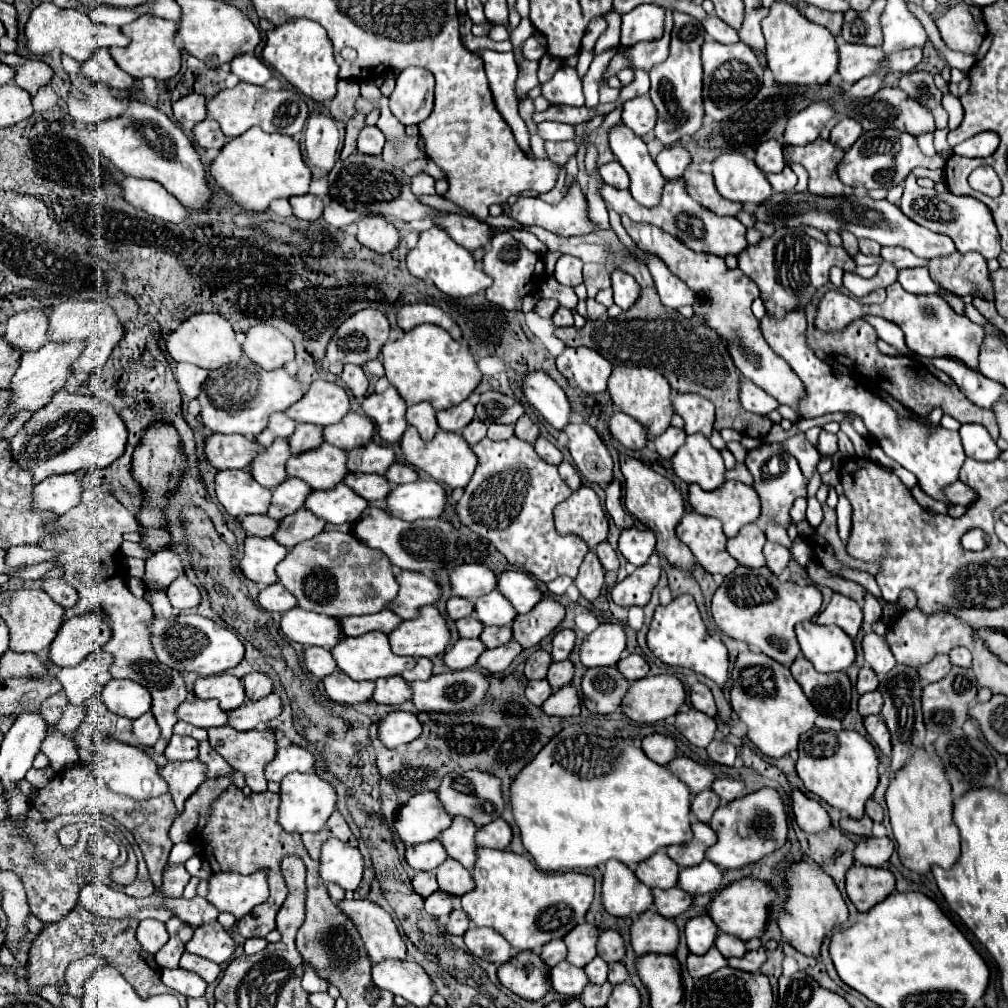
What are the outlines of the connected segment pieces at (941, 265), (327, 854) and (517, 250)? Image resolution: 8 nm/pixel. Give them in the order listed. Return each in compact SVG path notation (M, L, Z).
M952 253L946 257L934 257L928 261L930 277L954 295L978 295L994 299L988 279L986 259L980 253Z
M338 839L326 841L320 849L320 879L330 885L336 883L344 891L354 891L362 881L362 855L356 847L350 847Z
M496 233L492 237L490 249L486 251L486 255L482 259L482 269L486 275L490 275L494 279L492 287L486 289L486 297L504 309L518 309L520 299L528 293L534 293L538 289L540 281L544 279L544 265L540 263L540 257L536 253L528 251L522 243L512 239L512 235L508 235L508 233Z

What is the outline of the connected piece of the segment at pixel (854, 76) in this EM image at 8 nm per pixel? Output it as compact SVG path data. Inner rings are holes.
M840 43L838 53L842 51L842 61L838 65L838 73L846 83L856 83L870 73L876 73L882 67L884 51L882 47L868 47L868 45L852 45ZM842 67L842 69L840 69Z

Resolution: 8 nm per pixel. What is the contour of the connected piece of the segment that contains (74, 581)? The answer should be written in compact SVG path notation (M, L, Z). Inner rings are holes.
M98 487L84 489L82 501L62 517L54 521L54 531L46 535L38 547L56 551L58 555L52 559L58 569L64 571L64 581L78 591L78 601L72 609L68 609L66 619L76 615L84 615L96 607L102 607L108 627L112 631L112 639L102 647L106 653L114 657L110 665L110 673L116 679L132 679L144 685L152 695L152 713L156 717L158 727L162 729L162 739L170 741L172 727L178 721L176 709L186 699L188 691L184 687L182 675L166 665L162 665L150 645L150 631L144 627L144 621L150 621L152 607L144 599L136 599L126 583L126 565L118 563L118 551L122 545L124 533L138 531L138 521L126 511L126 507L110 493L100 491Z

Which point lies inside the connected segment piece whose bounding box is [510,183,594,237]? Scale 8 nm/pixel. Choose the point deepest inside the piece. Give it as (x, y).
(569, 217)

